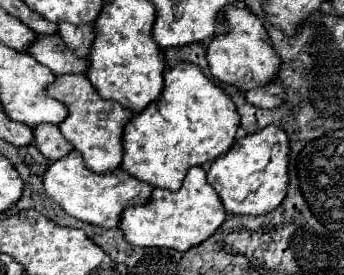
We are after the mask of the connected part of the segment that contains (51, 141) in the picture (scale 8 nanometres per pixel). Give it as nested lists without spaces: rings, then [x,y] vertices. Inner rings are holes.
[[[39,124],[33,130],[33,134],[35,134],[35,146],[49,160],[61,160],[61,156],[73,152],[73,146],[63,138],[59,128],[53,124]]]

